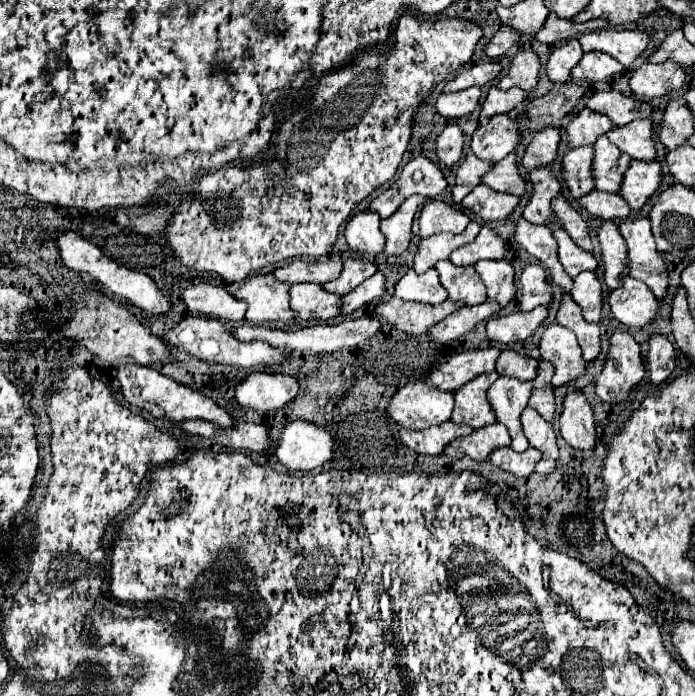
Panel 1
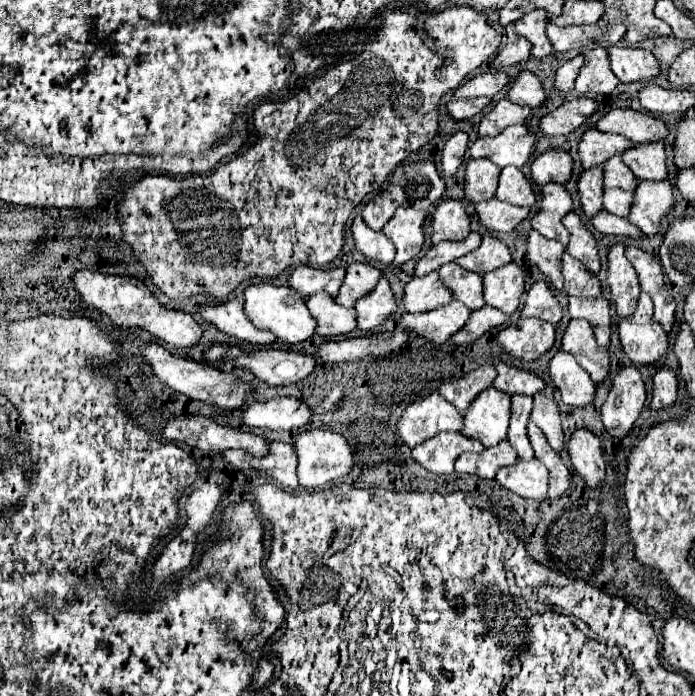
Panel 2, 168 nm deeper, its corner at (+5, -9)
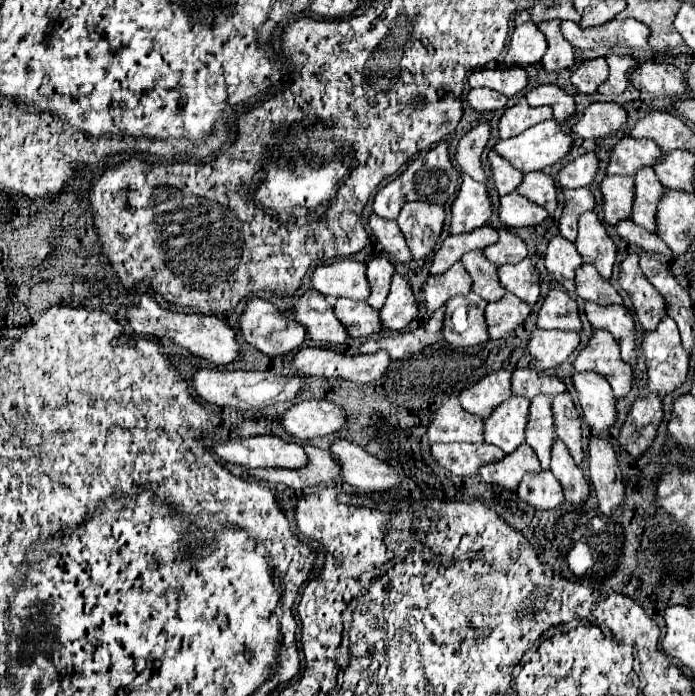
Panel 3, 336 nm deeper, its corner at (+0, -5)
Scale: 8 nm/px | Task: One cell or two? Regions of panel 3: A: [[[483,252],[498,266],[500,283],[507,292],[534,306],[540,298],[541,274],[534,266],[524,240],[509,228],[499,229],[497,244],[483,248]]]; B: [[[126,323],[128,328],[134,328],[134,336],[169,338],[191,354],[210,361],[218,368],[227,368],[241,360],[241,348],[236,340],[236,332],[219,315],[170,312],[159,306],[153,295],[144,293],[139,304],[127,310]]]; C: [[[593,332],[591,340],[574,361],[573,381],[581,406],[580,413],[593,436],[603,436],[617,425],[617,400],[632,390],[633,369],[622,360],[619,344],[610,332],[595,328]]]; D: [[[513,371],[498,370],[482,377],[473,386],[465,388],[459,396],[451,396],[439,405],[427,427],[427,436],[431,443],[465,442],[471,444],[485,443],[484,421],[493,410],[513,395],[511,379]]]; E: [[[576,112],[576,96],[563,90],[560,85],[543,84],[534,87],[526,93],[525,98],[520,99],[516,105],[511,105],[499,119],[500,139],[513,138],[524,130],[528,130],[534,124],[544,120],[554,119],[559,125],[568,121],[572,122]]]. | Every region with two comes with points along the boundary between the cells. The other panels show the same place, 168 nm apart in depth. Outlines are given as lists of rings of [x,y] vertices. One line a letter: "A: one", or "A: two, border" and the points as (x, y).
A: two, border (529, 256), (516, 263), (504, 263), (498, 267)
B: one
C: two, border (575, 372), (594, 371), (601, 375), (609, 383), (613, 395), (617, 399)
D: two, border (458, 396), (461, 405), (467, 411), (478, 415), (482, 419)
E: two, border (524, 99), (532, 106), (548, 105), (553, 118)

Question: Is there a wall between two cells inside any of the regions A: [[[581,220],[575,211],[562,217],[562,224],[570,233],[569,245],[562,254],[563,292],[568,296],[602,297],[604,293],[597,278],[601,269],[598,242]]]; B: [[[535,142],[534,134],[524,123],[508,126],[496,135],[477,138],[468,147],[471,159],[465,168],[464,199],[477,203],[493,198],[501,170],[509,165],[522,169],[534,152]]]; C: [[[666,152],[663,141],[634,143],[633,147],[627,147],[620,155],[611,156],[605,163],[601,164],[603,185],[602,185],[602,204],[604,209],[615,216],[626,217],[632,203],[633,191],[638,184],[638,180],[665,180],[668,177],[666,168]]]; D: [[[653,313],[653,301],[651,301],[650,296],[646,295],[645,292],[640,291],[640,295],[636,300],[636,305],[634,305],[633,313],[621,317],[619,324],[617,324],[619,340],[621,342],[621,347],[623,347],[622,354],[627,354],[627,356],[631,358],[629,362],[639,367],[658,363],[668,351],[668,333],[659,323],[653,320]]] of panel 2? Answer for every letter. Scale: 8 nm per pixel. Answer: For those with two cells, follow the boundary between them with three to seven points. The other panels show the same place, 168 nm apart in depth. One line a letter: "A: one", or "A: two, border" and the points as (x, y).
A: two, border (566, 250), (572, 257), (578, 259), (590, 271), (596, 274)
B: two, border (471, 159), (486, 158), (502, 168)
C: two, border (620, 155), (624, 164), (638, 179)
D: one

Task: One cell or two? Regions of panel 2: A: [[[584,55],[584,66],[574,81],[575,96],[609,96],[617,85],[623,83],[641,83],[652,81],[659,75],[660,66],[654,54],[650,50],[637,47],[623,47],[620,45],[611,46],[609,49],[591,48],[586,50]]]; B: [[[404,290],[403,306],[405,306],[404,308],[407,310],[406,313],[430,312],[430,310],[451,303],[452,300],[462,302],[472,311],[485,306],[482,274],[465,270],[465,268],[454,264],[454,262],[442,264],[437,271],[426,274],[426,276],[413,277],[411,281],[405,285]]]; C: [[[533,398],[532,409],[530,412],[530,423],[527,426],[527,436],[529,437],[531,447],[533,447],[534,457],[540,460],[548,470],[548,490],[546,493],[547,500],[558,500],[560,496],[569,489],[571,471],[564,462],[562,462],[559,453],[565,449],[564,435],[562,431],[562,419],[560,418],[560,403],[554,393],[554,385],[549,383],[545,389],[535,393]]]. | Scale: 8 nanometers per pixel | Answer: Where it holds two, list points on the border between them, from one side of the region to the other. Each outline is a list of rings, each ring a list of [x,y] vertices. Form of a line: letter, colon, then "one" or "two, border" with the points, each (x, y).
A: two, border (608, 49), (607, 57), (610, 69), (620, 83)
B: two, border (436, 271), (439, 282), (450, 292), (453, 299)
C: two, border (531, 422), (540, 429), (546, 441), (558, 453)

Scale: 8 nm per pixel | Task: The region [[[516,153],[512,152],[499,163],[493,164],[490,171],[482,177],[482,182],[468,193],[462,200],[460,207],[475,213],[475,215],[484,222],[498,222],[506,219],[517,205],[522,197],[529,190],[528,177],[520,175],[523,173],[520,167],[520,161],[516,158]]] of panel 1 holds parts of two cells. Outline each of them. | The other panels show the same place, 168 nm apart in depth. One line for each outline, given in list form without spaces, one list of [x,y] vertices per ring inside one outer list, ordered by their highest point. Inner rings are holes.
[[[512,152],[499,163],[493,164],[490,171],[482,177],[481,184],[500,193],[522,197],[529,190],[529,183],[526,175],[520,175],[523,169],[516,157],[516,153]]]
[[[480,184],[464,197],[460,207],[475,213],[487,223],[503,221],[513,213],[519,203],[520,197],[517,195],[500,193],[487,185]]]

